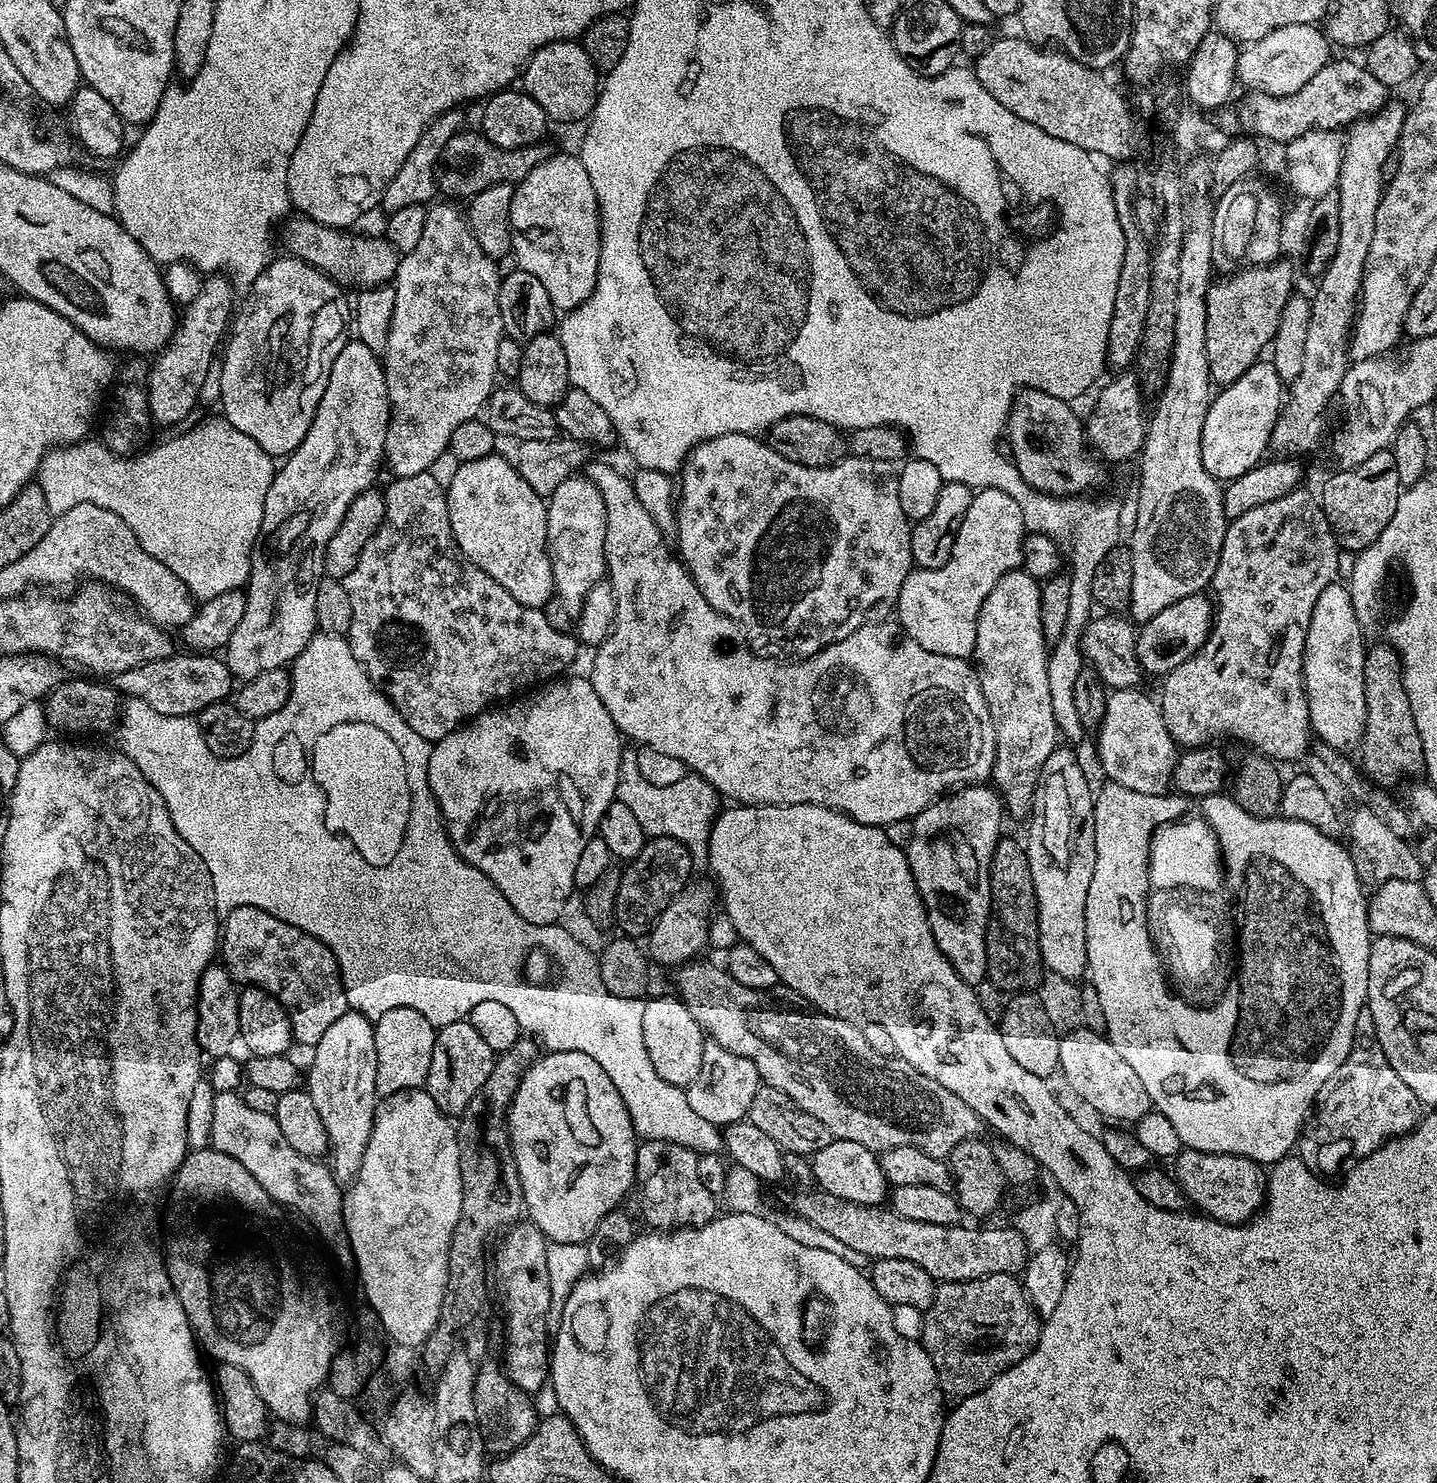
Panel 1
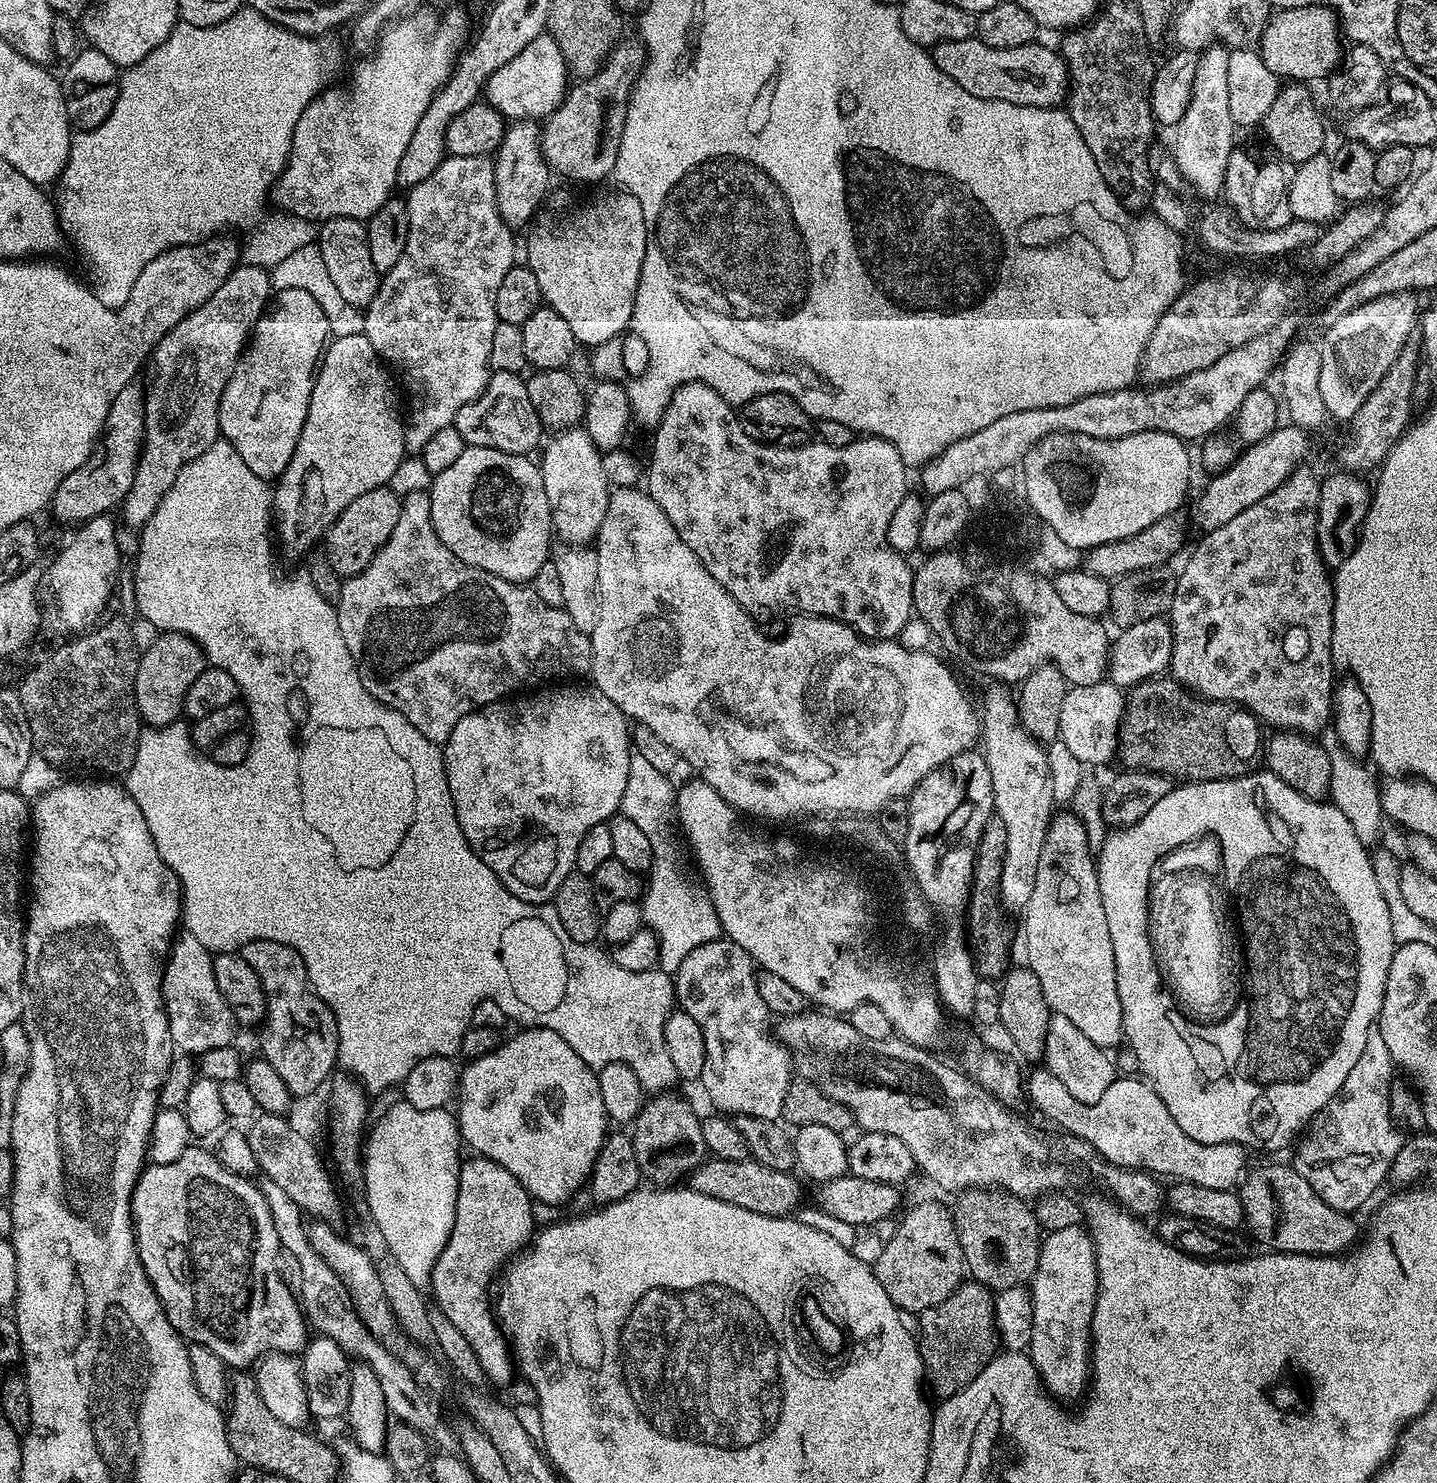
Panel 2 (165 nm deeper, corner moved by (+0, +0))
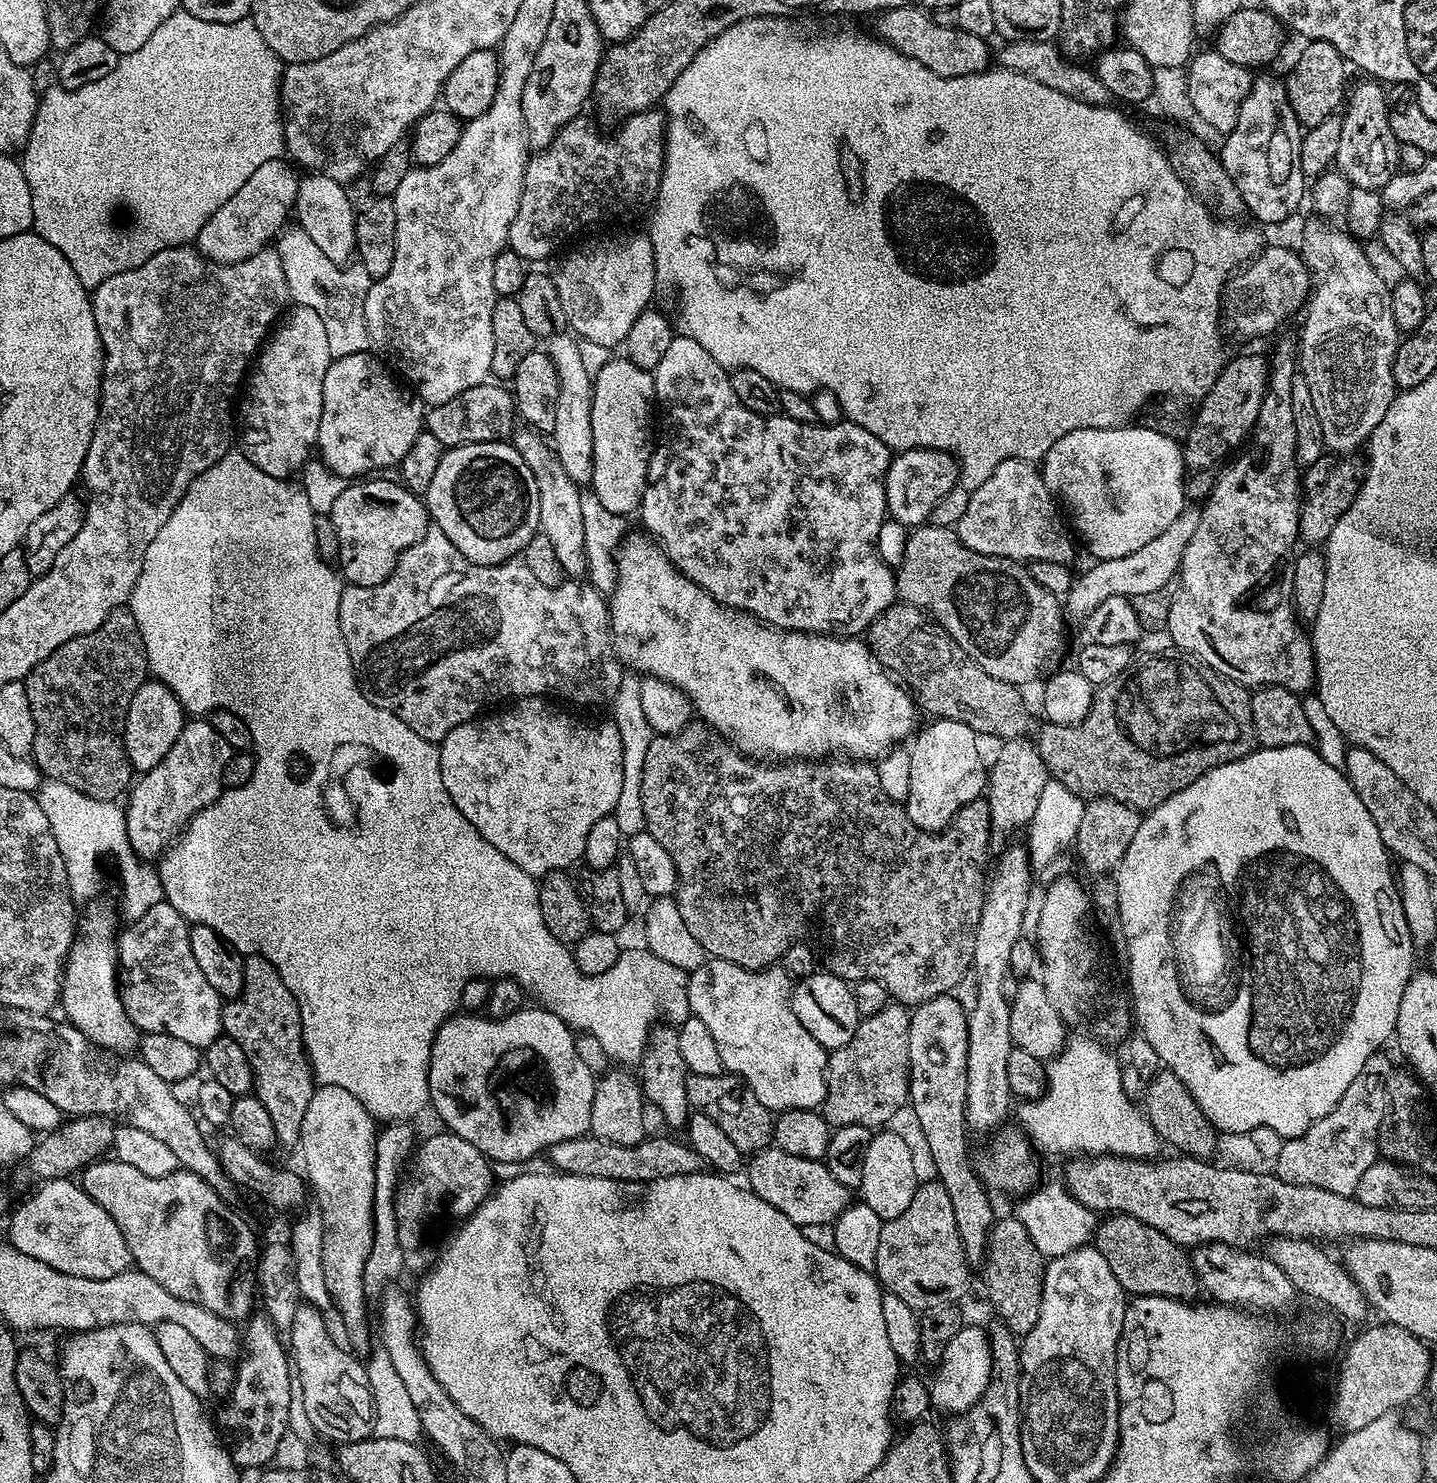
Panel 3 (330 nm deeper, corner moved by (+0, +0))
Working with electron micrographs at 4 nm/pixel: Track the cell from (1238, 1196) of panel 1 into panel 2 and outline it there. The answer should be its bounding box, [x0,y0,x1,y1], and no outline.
[1238,1164,1357,1256]

